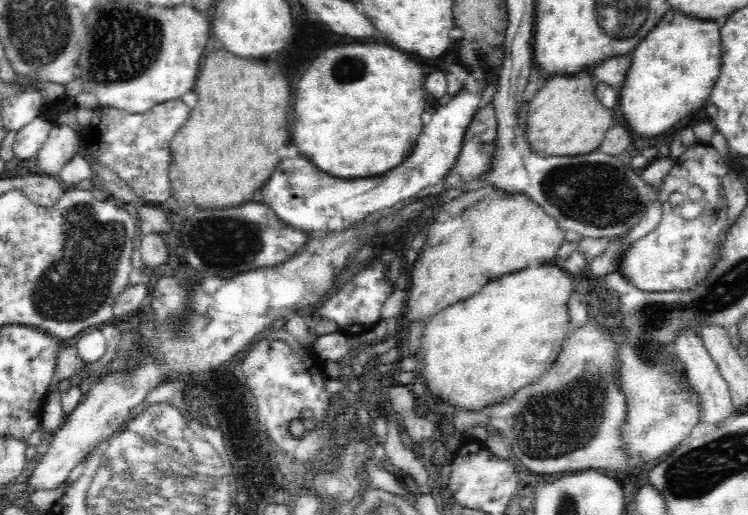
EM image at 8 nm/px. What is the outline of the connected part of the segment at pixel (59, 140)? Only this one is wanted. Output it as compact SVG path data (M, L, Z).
M55 124L46 142L34 156L39 174L56 177L62 167L75 156L78 141L71 126Z

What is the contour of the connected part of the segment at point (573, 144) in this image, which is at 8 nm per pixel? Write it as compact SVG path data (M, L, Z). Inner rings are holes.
M592 67L570 74L546 76L543 85L527 102L529 146L538 155L581 155L598 150L606 131L616 123L610 111L596 95L596 80Z

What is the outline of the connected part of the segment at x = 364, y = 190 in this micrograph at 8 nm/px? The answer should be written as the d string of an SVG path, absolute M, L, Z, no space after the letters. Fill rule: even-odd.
M462 90L452 96L448 104L433 110L430 122L423 125L417 136L412 154L390 172L362 179L343 179L316 168L306 156L282 154L284 160L278 162L278 168L271 172L253 200L270 208L286 226L312 236L346 230L383 208L415 199L419 190L440 182L453 167L460 152L462 135L476 114L474 109L480 96Z

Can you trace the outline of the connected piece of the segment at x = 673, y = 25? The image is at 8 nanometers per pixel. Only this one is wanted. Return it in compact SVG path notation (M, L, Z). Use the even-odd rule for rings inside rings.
M669 8L658 24L655 24L646 37L640 40L640 43L630 53L632 64L619 92L619 104L622 110L619 120L628 130L634 130L642 136L654 136L707 104L706 100L721 69L721 25L720 20L702 19L686 15L678 9Z

